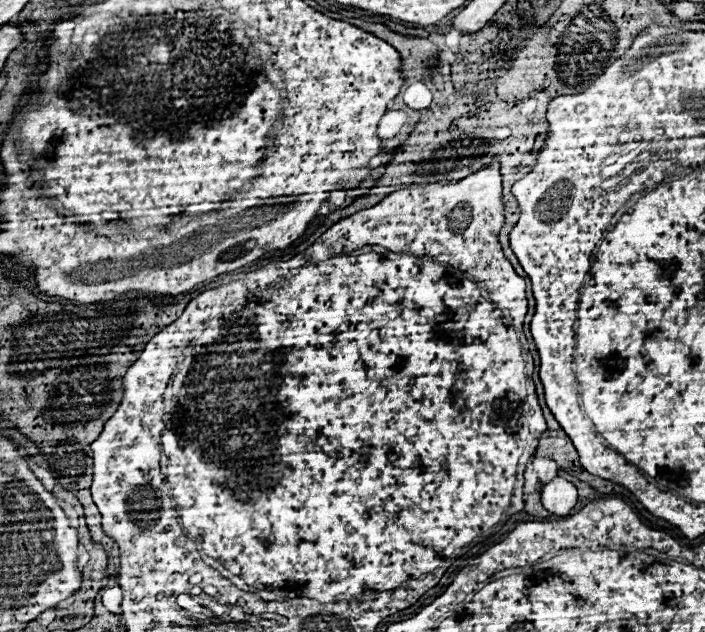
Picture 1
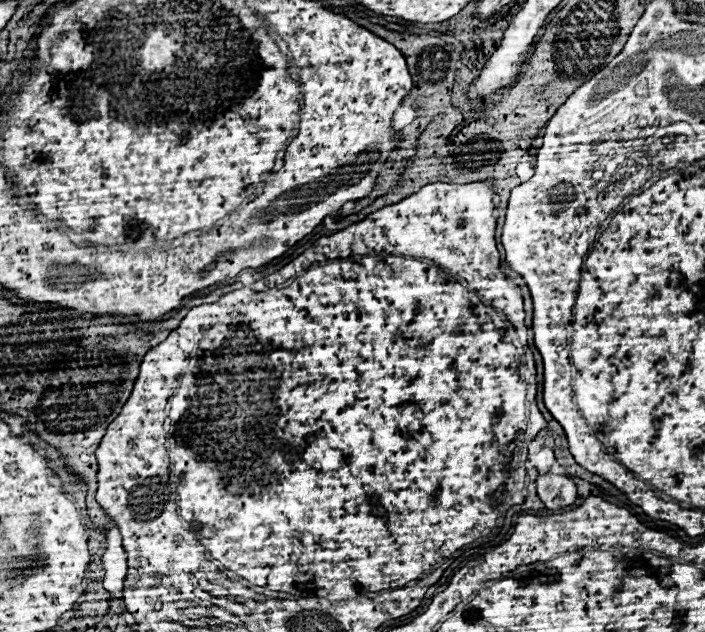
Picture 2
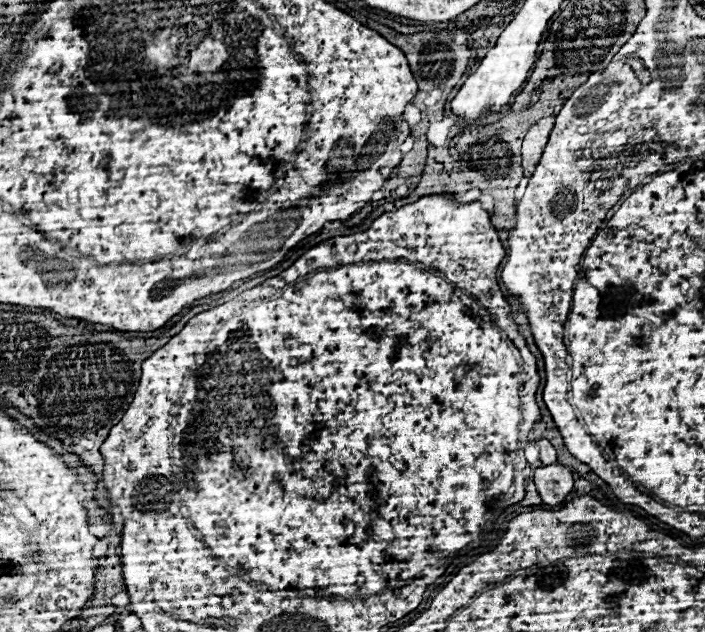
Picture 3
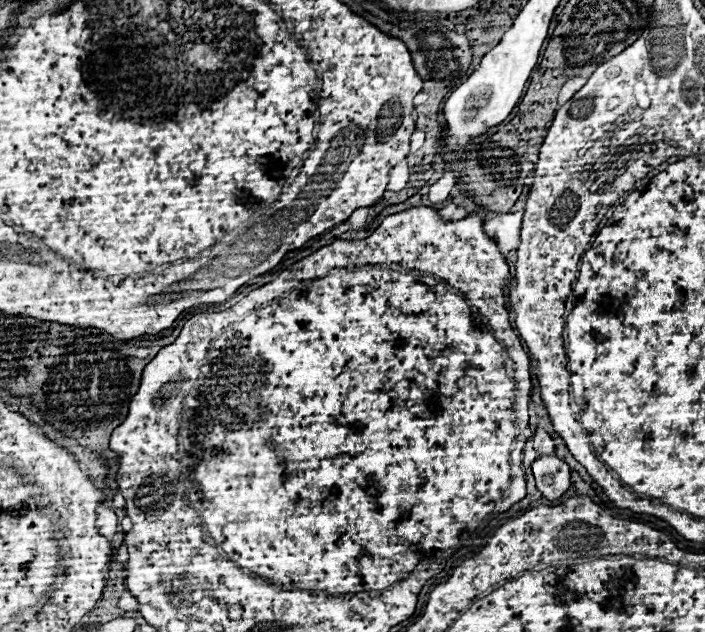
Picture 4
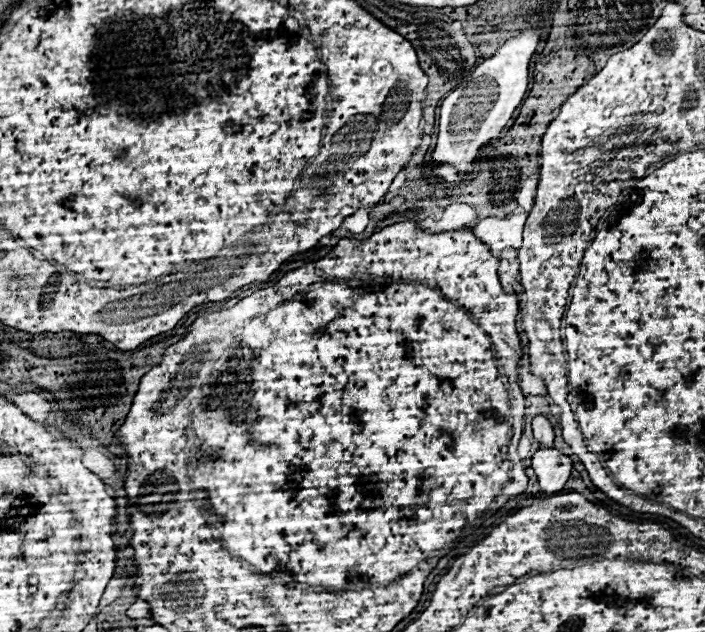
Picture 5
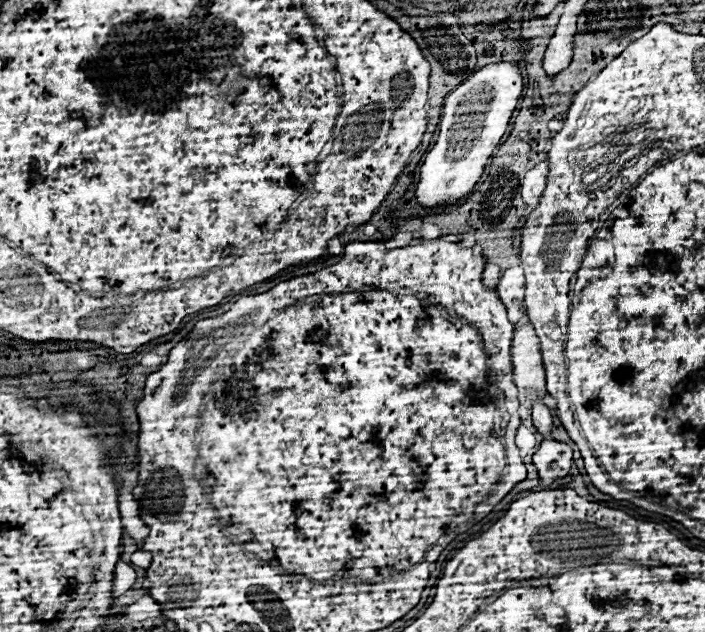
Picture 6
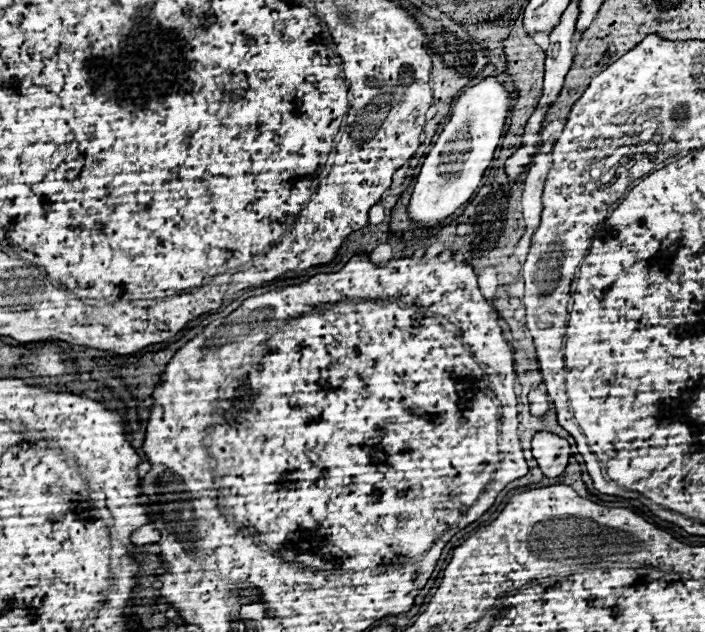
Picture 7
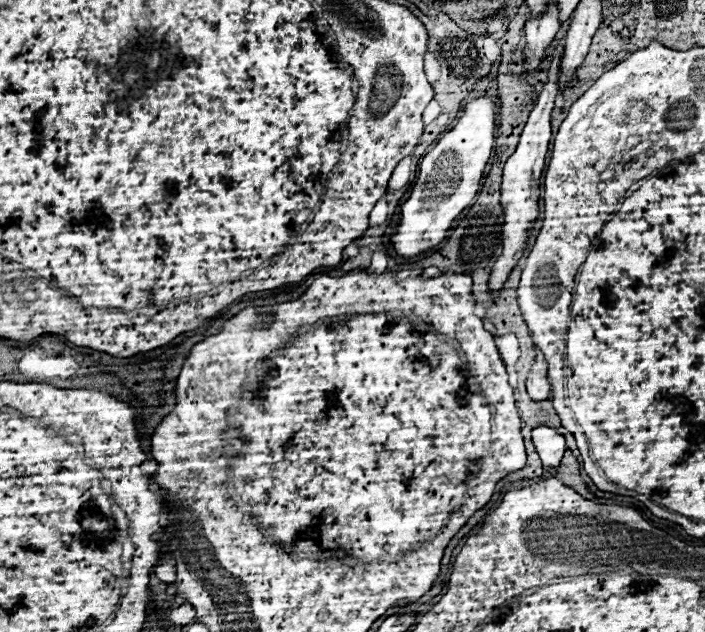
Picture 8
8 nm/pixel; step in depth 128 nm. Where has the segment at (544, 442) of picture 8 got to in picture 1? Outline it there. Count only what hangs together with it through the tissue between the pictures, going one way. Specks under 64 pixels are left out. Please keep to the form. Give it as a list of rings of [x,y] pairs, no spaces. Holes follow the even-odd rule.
[[[558,476],[550,484],[542,486],[542,502],[550,514],[566,516],[578,502],[576,486]]]

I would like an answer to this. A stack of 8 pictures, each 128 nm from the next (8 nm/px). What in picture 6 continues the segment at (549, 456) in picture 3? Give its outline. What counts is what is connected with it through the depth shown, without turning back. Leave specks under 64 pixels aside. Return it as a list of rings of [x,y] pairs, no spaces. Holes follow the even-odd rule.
[[[542,402],[532,406],[532,424],[540,434],[550,434],[552,432],[552,414],[550,408],[544,406]]]

